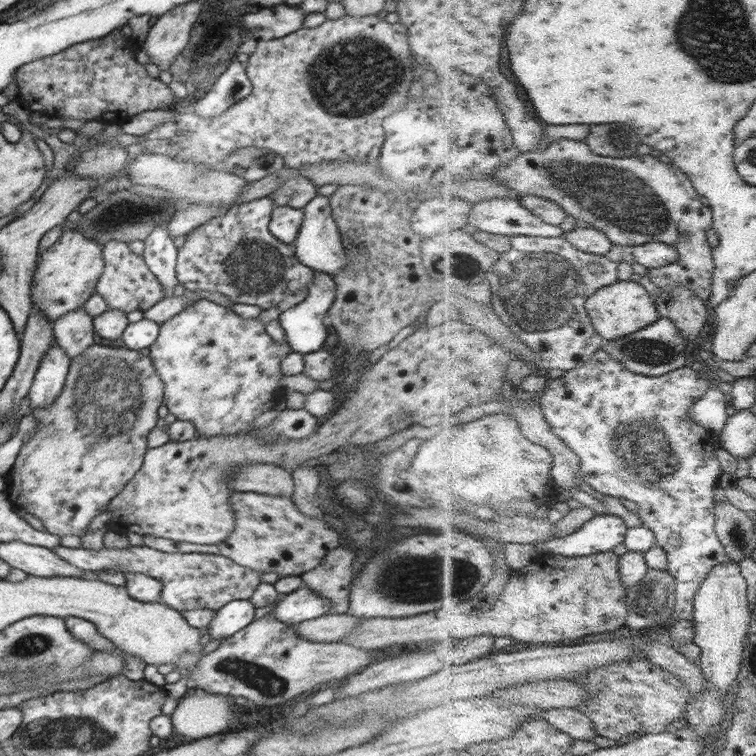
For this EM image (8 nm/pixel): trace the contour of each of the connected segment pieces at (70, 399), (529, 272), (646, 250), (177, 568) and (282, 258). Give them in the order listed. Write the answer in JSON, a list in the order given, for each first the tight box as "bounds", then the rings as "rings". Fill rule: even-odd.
[{"bounds":[5,343,164,538],"rings":[[[98,343],[89,346],[72,359],[57,400],[46,408],[32,408],[30,415],[35,418],[39,429],[22,445],[15,463],[5,475],[10,480],[7,491],[11,502],[18,502],[18,506],[39,518],[50,534],[60,538],[84,535],[90,522],[107,508],[109,502],[141,469],[148,449],[146,438],[158,422],[158,408],[163,398],[164,385],[149,356],[126,347],[108,347]],[[38,478],[44,478],[44,486],[40,484],[40,488]],[[44,498],[46,504],[42,504],[42,510],[38,510],[36,504],[44,502]],[[56,502],[64,502],[68,508],[78,510],[60,510],[60,504]]]},{"bounds":[488,235,733,622],"rings":[[[516,235],[513,236],[514,244],[512,247],[512,250],[507,253],[501,253],[501,259],[498,261],[498,264],[496,264],[495,269],[491,273],[492,276],[489,274],[489,279],[488,281],[492,284],[492,303],[491,306],[495,309],[497,314],[500,316],[501,321],[503,325],[507,326],[508,329],[511,329],[512,331],[518,333],[521,338],[524,340],[524,343],[530,347],[534,352],[537,352],[541,356],[543,366],[546,368],[549,367],[557,367],[560,369],[564,369],[566,374],[563,377],[559,377],[556,379],[551,379],[550,383],[548,383],[547,388],[544,389],[540,396],[540,402],[542,402],[545,413],[546,413],[546,418],[548,419],[548,422],[554,427],[554,430],[556,431],[556,434],[558,436],[561,436],[567,443],[568,446],[571,446],[581,457],[582,457],[582,464],[583,464],[583,474],[582,478],[586,482],[588,482],[594,489],[598,490],[600,493],[604,495],[610,495],[613,497],[625,497],[626,499],[630,499],[637,503],[638,506],[638,512],[641,513],[641,517],[644,519],[645,525],[647,527],[650,527],[651,530],[654,530],[657,535],[657,545],[662,546],[666,552],[668,552],[668,558],[670,558],[670,565],[668,565],[668,570],[669,572],[677,579],[677,606],[676,606],[676,612],[674,615],[674,618],[676,618],[677,621],[681,620],[688,620],[695,622],[695,614],[696,614],[696,604],[697,604],[697,596],[698,596],[698,591],[701,589],[702,585],[705,585],[706,580],[710,578],[710,574],[713,573],[713,571],[718,567],[722,566],[722,564],[730,564],[733,562],[732,557],[730,557],[730,553],[728,553],[728,550],[724,547],[724,544],[721,542],[721,539],[719,538],[718,532],[716,530],[717,528],[717,502],[716,502],[716,488],[719,487],[720,484],[720,478],[722,478],[722,474],[724,474],[724,470],[722,470],[722,462],[720,462],[720,456],[718,456],[718,450],[716,448],[719,446],[718,441],[717,441],[717,435],[714,434],[713,430],[711,428],[708,428],[707,426],[704,426],[702,423],[699,423],[698,421],[695,421],[694,419],[691,419],[691,412],[692,409],[694,408],[694,405],[706,396],[706,393],[711,389],[711,386],[714,384],[716,379],[713,376],[709,376],[709,381],[706,378],[702,378],[700,376],[700,372],[696,370],[693,366],[692,367],[684,367],[684,368],[679,368],[678,370],[674,370],[672,372],[669,372],[668,374],[663,374],[662,376],[648,376],[647,374],[640,374],[640,373],[635,373],[631,368],[628,368],[624,362],[621,360],[618,360],[617,358],[614,358],[608,352],[606,349],[603,348],[604,344],[606,344],[608,341],[600,332],[598,332],[597,327],[594,324],[593,318],[591,314],[589,313],[588,306],[587,306],[587,299],[589,299],[591,296],[594,296],[594,294],[598,294],[599,290],[601,288],[604,288],[605,286],[612,286],[613,284],[616,284],[617,282],[620,282],[620,264],[622,264],[623,260],[629,259],[629,250],[624,246],[624,245],[615,245],[615,248],[613,249],[613,252],[610,254],[594,254],[594,253],[589,253],[586,252],[585,250],[580,250],[578,247],[575,247],[573,243],[571,243],[568,238],[566,237],[539,237],[539,236],[530,236],[530,235]]]},{"bounds":[630,241,681,268],"rings":[[[654,241],[630,248],[630,256],[647,268],[667,267],[681,260],[681,250],[667,242]]]},{"bounds":[54,546,264,613],"rings":[[[131,546],[128,549],[102,548],[86,550],[84,548],[58,547],[54,549],[60,560],[68,562],[74,568],[86,572],[104,571],[104,569],[122,569],[126,573],[140,573],[162,581],[160,602],[178,613],[188,610],[209,609],[215,612],[233,601],[248,600],[256,587],[262,583],[264,573],[258,573],[248,567],[240,566],[230,558],[204,553],[194,549],[190,553],[166,553],[146,546]]]},{"bounds":[176,197,314,310],"rings":[[[271,197],[258,198],[240,205],[230,206],[222,215],[211,218],[196,227],[185,239],[184,245],[177,248],[176,276],[178,284],[194,294],[224,294],[238,304],[254,304],[261,310],[268,310],[280,304],[284,298],[307,288],[313,282],[314,270],[304,266],[295,255],[292,245],[278,240],[269,231],[274,202]]]}]

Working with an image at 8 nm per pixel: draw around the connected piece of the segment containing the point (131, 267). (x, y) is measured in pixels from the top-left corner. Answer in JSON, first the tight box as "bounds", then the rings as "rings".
{"bounds":[95,241,166,313],"rings":[[[108,241],[103,245],[103,259],[105,267],[97,280],[95,290],[102,295],[102,298],[105,298],[109,309],[121,310],[126,313],[134,312],[134,310],[144,312],[165,298],[166,293],[162,283],[148,268],[142,254],[139,251],[133,251],[126,242]]]}

